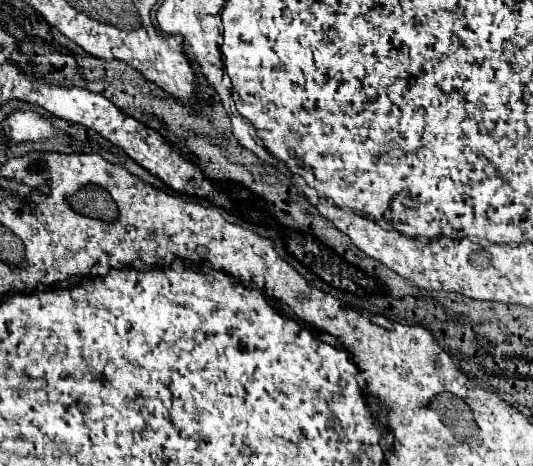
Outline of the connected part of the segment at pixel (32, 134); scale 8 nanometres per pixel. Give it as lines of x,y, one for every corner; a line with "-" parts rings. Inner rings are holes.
19,111
9,115
9,127
11,127
11,139
15,143
57,137
55,127
33,111

